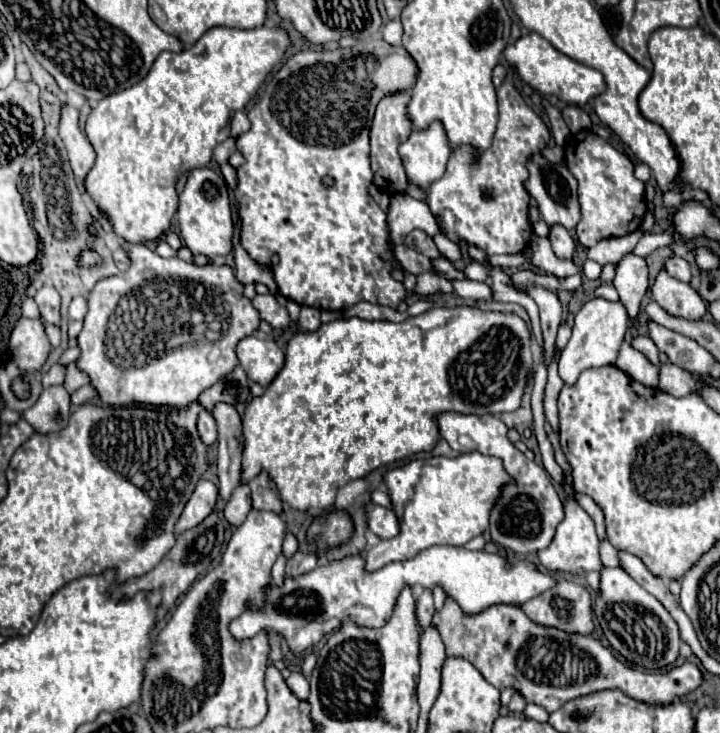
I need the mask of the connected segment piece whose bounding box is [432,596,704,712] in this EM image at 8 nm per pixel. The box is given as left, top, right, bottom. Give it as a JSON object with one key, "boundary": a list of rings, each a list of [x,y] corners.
{"boundary":[[[448,596],[432,624],[438,628],[448,656],[470,660],[492,686],[498,690],[514,688],[526,698],[526,702],[540,704],[546,712],[554,712],[568,700],[600,690],[622,690],[636,702],[644,702],[648,706],[670,706],[674,700],[688,696],[704,682],[702,670],[688,660],[668,672],[630,668],[612,656],[612,652],[594,636],[578,632],[570,634],[560,628],[536,624],[520,606],[514,604],[494,604],[478,614],[466,614],[454,598]]]}

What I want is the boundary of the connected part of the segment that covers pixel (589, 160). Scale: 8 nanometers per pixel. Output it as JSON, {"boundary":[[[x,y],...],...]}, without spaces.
{"boundary":[[[578,132],[568,140],[566,166],[578,180],[582,220],[576,226],[576,236],[582,246],[590,248],[602,238],[626,236],[640,228],[646,214],[644,182],[634,178],[634,164],[628,156],[620,154],[592,132]]]}

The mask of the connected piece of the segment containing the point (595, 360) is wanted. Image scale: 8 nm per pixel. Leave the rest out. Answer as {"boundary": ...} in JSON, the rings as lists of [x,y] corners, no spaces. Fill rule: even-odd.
{"boundary":[[[594,298],[594,300],[586,302],[574,318],[572,338],[560,356],[560,362],[558,362],[560,378],[566,384],[574,384],[574,380],[578,378],[578,374],[582,370],[614,364],[614,360],[618,356],[618,348],[624,342],[624,334],[628,330],[628,322],[630,322],[630,316],[628,316],[628,310],[622,304],[622,300],[610,302],[606,298]]]}

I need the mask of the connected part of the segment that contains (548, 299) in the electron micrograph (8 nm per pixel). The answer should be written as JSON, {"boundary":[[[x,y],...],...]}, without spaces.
{"boundary":[[[532,288],[528,294],[534,298],[534,302],[540,308],[540,322],[542,322],[542,336],[544,336],[544,364],[548,366],[554,354],[554,340],[556,330],[562,320],[562,306],[554,292],[544,288]]]}

